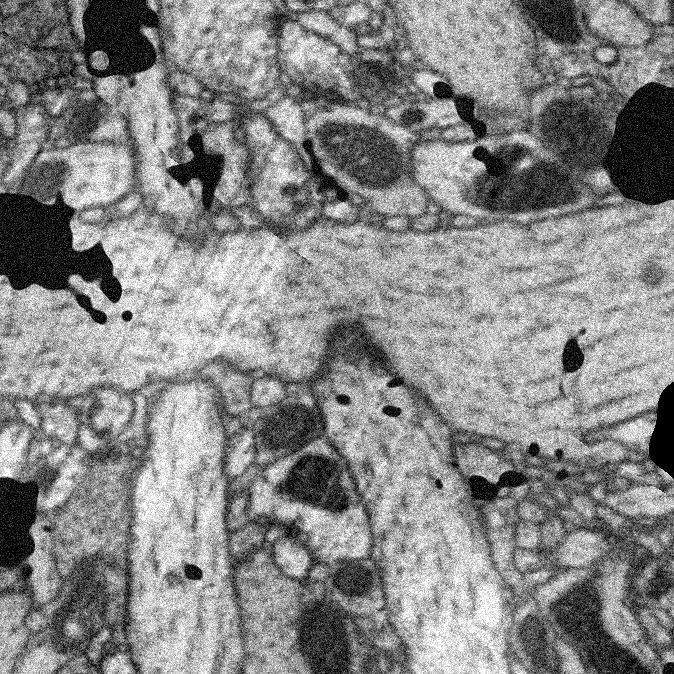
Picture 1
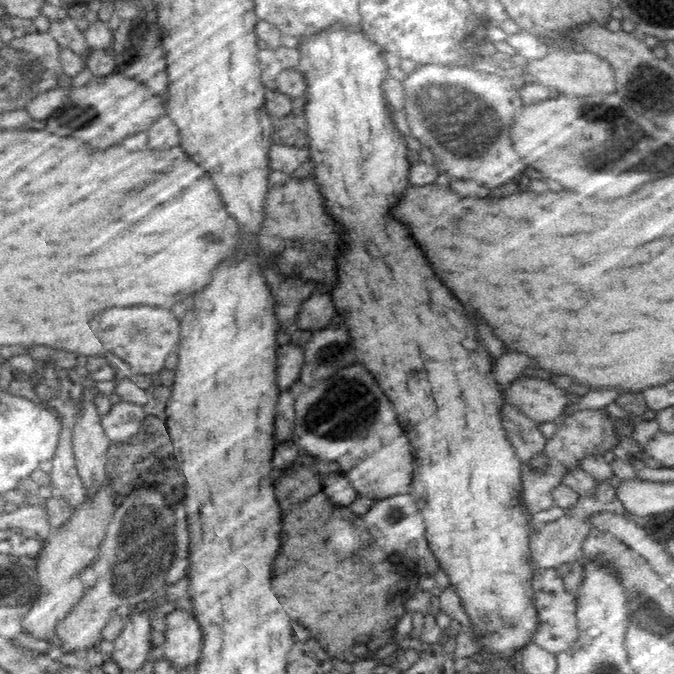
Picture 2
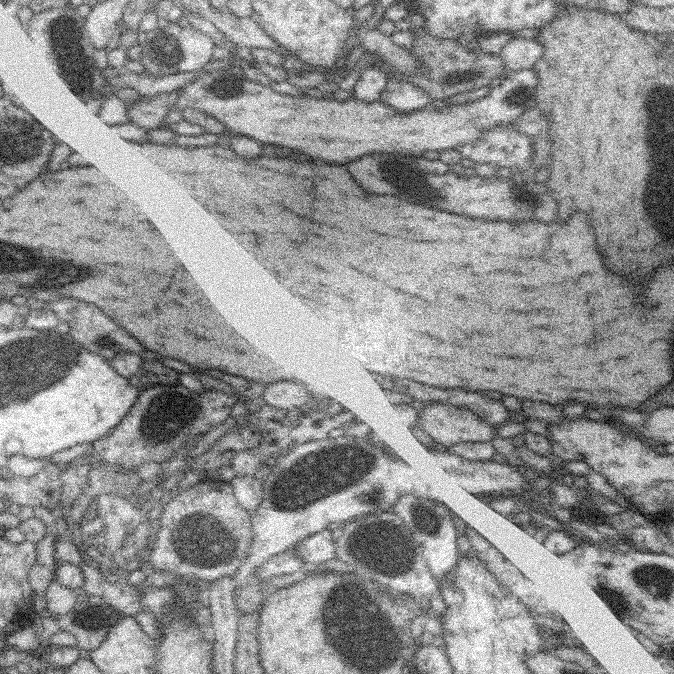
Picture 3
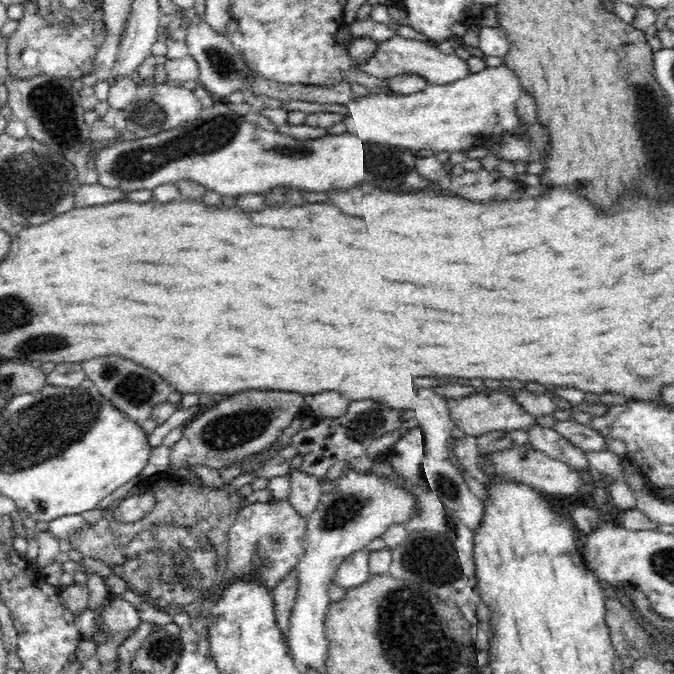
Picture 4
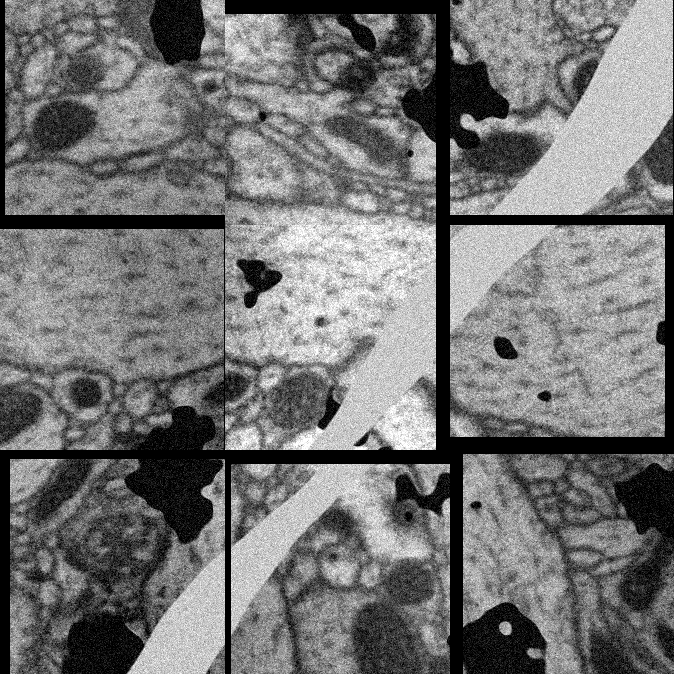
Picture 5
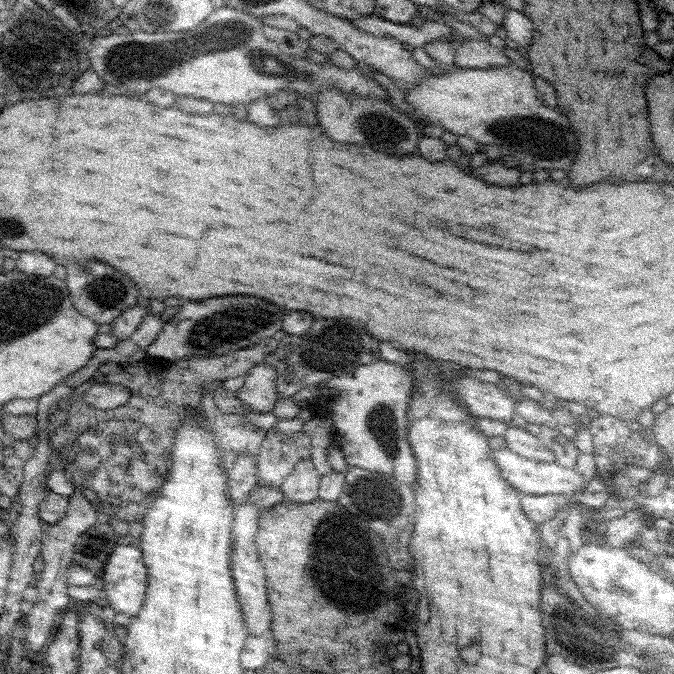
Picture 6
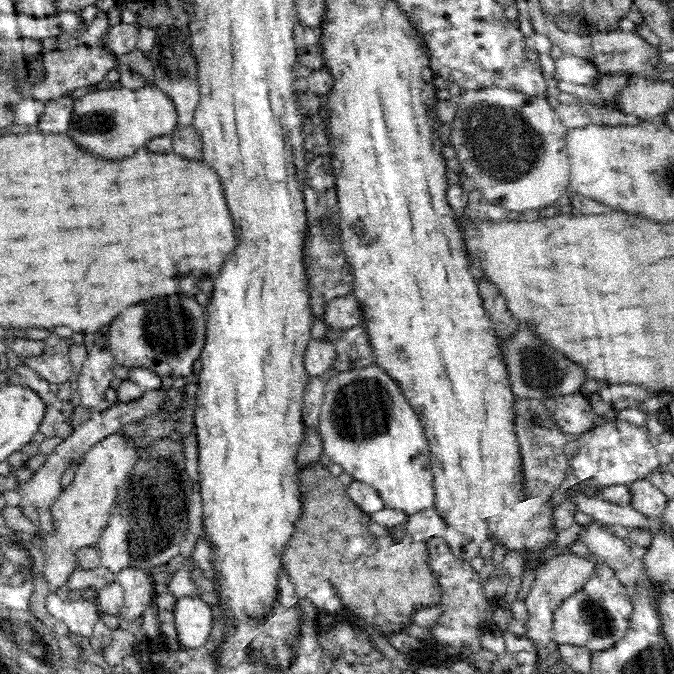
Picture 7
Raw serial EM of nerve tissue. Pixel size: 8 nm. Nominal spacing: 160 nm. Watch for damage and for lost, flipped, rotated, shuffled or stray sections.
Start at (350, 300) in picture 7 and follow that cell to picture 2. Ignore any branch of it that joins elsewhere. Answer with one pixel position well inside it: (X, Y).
(315, 313)

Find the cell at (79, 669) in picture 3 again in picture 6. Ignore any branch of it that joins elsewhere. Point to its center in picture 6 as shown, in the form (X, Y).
(63, 659)

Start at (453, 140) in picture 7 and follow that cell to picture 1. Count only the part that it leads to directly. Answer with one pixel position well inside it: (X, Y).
(364, 152)

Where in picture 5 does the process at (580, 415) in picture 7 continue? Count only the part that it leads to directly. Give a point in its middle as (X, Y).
(532, 466)

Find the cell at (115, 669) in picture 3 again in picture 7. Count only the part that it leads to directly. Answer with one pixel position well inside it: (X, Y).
(194, 618)

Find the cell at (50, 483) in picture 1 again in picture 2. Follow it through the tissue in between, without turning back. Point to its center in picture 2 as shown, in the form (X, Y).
(125, 420)

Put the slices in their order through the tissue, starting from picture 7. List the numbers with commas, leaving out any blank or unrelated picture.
7, 2, 1, 5, 6, 4, 3

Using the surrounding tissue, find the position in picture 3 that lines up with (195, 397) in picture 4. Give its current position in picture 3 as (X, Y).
(158, 364)

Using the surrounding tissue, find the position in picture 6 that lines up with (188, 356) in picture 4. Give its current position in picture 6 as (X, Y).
(165, 259)

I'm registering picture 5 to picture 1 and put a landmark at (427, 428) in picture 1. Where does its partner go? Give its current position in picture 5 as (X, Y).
(473, 409)

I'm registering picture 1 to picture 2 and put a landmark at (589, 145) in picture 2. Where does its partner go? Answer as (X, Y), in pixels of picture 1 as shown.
(513, 183)

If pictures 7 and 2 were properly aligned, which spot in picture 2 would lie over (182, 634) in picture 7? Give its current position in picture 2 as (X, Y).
(186, 652)

